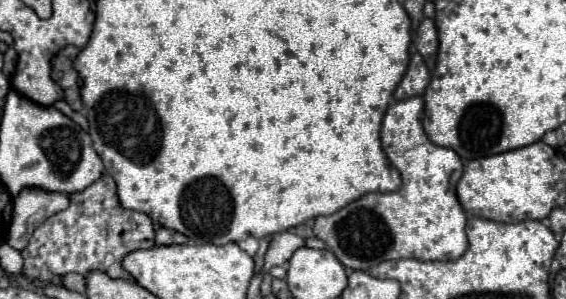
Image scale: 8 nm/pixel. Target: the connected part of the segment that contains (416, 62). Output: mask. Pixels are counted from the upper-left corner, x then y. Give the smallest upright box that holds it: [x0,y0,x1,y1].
[393,53,429,99]

